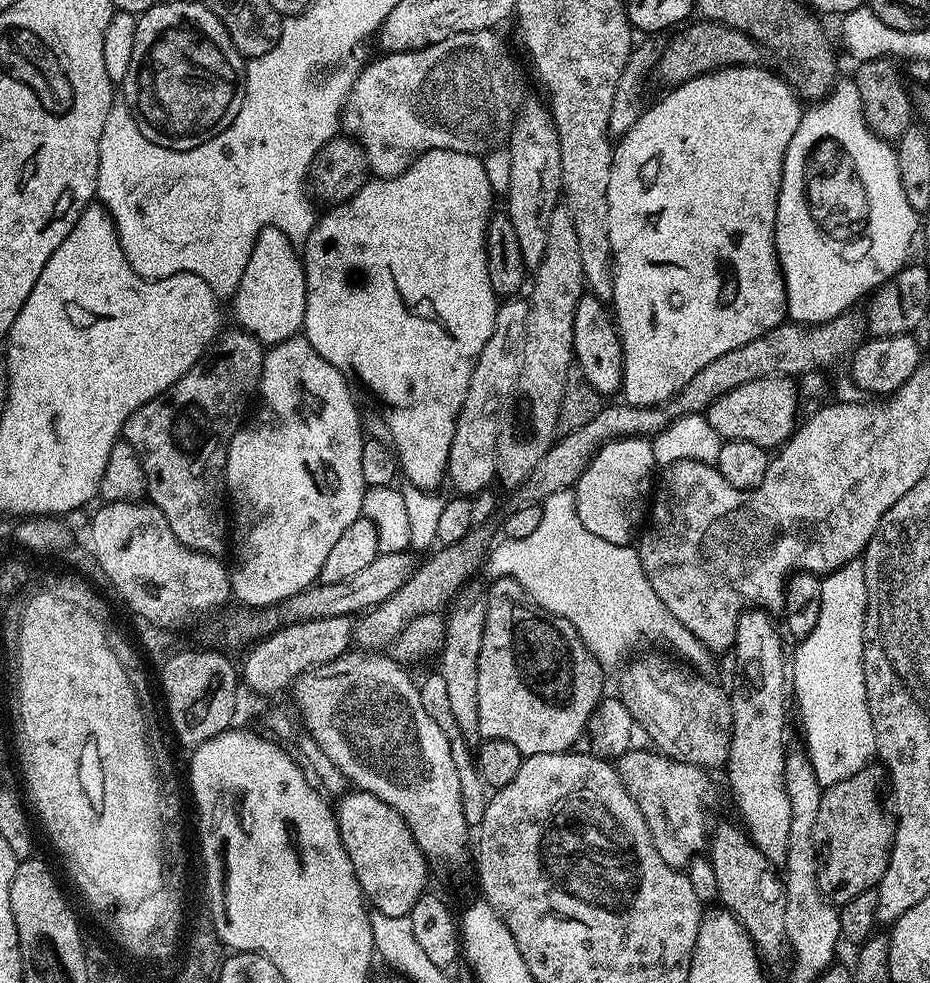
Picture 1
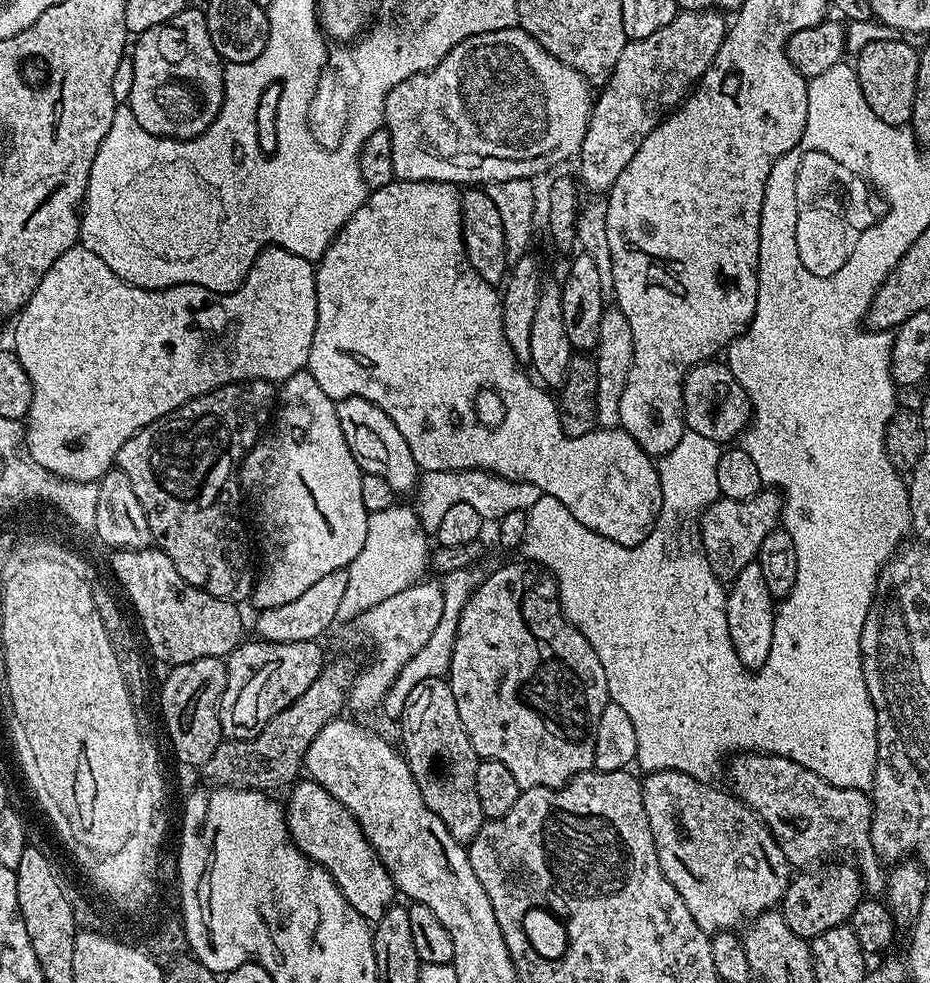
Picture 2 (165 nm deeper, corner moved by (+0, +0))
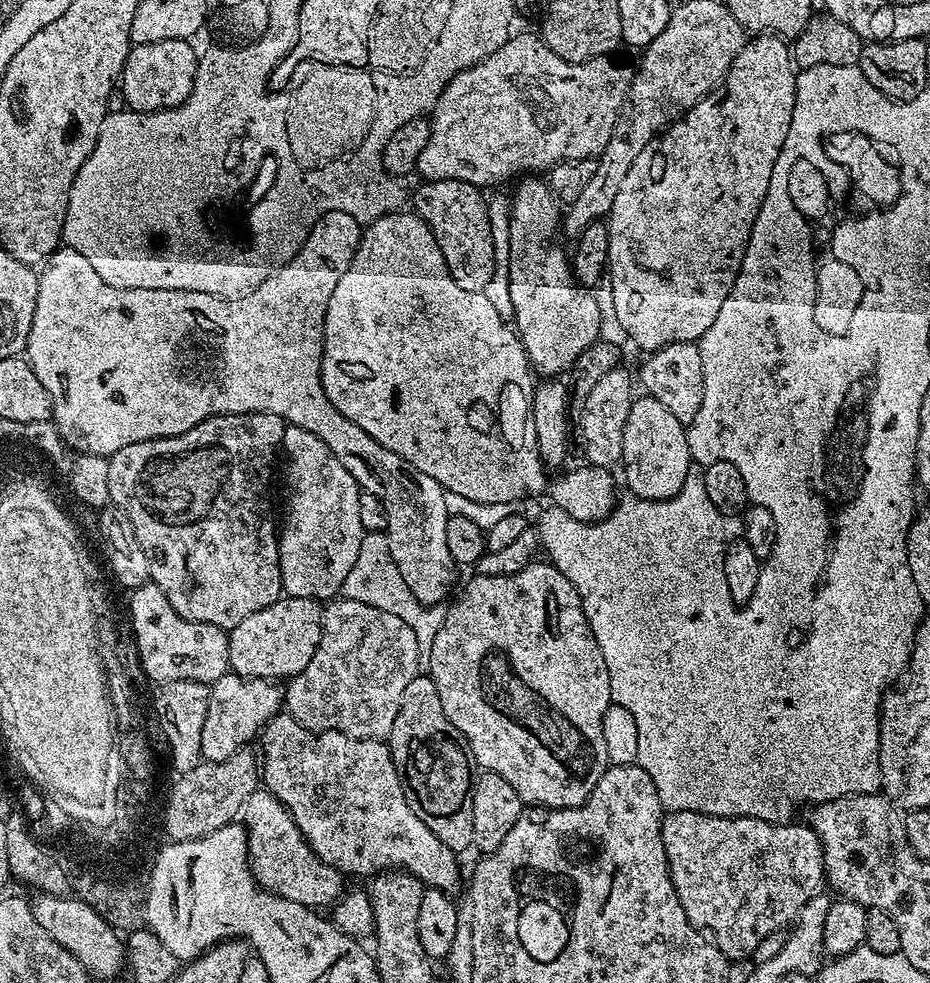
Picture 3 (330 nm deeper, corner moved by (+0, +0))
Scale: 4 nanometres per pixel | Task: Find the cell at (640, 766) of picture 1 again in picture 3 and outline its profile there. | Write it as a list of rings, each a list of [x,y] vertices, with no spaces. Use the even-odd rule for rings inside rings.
[[[690,810],[668,812],[660,821],[660,833],[678,902],[682,902],[682,910],[686,910],[690,923],[707,933],[729,961],[751,957],[766,934],[787,929],[802,906],[806,906],[825,883],[822,842],[807,823],[796,823],[771,824],[762,818],[711,816]]]

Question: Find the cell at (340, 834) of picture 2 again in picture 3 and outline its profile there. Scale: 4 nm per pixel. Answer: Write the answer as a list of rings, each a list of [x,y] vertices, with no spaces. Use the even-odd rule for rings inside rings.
[[[258,790],[250,794],[242,809],[242,823],[248,833],[248,863],[252,865],[252,877],[259,887],[282,898],[290,898],[290,902],[302,902],[302,906],[317,910],[323,909],[323,904],[335,905],[344,895],[345,873],[322,862],[322,858],[314,854],[311,846],[304,841],[294,818],[274,793]]]

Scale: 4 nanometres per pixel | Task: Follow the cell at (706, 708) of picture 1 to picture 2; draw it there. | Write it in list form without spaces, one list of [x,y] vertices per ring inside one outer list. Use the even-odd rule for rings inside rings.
[[[746,752],[733,755],[731,760],[726,768],[726,776],[728,772],[728,780],[732,783],[731,791],[737,800],[741,800],[744,805],[751,808],[756,817],[771,830],[782,854],[788,859],[788,863],[793,869],[804,870],[809,866],[831,861],[833,858],[852,856],[848,858],[856,871],[860,873],[865,889],[872,894],[883,893],[886,883],[886,868],[880,857],[876,855],[870,838],[872,801],[868,792],[834,786],[830,782],[818,778],[818,774],[806,770],[806,766],[785,756],[769,756],[767,752]]]

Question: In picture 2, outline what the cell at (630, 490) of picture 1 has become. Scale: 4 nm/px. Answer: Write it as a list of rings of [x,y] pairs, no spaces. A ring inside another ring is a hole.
[[[393,178],[386,186],[369,191],[367,200],[351,218],[340,227],[324,257],[315,265],[316,297],[318,298],[318,322],[314,326],[314,342],[310,342],[310,358],[306,370],[326,390],[331,400],[337,402],[349,396],[363,396],[381,408],[398,426],[410,454],[414,454],[417,469],[423,471],[466,471],[490,466],[491,471],[502,479],[533,483],[541,488],[543,495],[558,498],[582,526],[594,530],[602,538],[632,548],[640,544],[656,527],[662,506],[662,486],[657,461],[638,446],[638,442],[623,428],[593,430],[587,436],[567,436],[560,425],[560,410],[551,391],[545,390],[527,371],[523,372],[521,361],[516,359],[512,347],[506,342],[502,330],[501,293],[490,282],[483,280],[474,266],[468,264],[464,249],[464,231],[460,213],[461,189],[454,184],[433,180],[398,180]]]

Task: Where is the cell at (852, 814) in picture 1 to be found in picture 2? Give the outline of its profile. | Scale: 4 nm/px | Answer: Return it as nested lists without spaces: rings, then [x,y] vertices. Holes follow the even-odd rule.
[[[832,862],[812,871],[801,871],[797,876],[800,877],[795,877],[785,890],[778,911],[786,918],[786,926],[809,942],[834,926],[848,924],[866,892],[860,873],[848,862]]]

